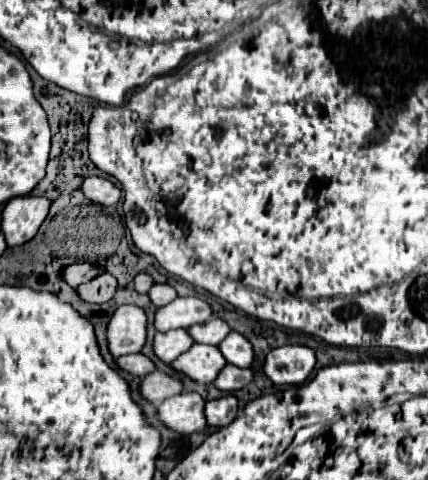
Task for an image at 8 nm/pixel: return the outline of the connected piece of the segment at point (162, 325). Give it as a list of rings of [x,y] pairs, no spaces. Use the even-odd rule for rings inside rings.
[[[178,297],[176,301],[156,309],[154,327],[156,331],[170,331],[170,329],[188,329],[196,323],[208,321],[212,309],[198,297]]]

